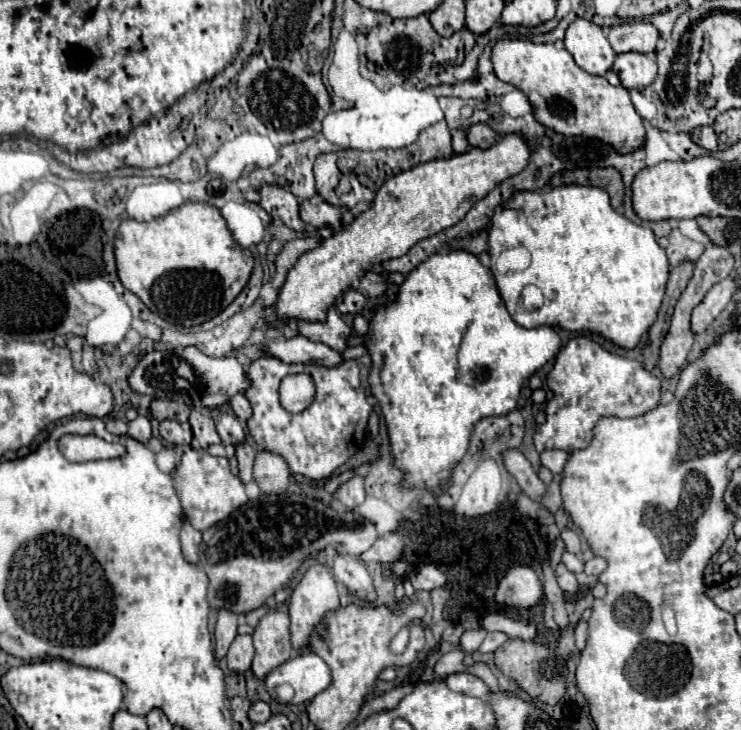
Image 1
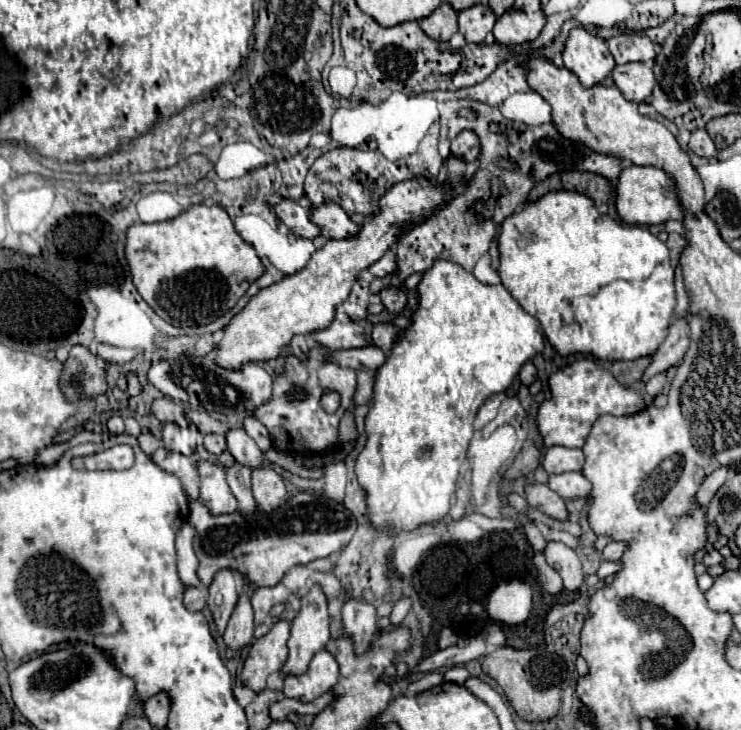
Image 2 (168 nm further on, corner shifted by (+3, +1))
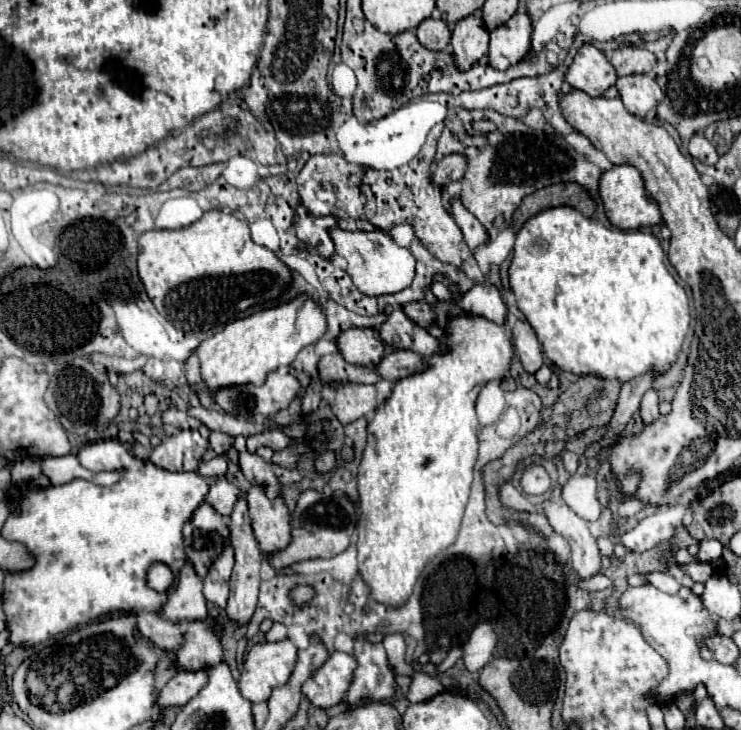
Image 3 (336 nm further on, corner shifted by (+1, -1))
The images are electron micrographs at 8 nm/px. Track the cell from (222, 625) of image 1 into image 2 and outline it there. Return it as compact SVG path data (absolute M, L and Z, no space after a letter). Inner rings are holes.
M219 570L213 578L213 582L209 584L209 598L207 598L207 606L211 608L211 614L215 618L217 630L219 634L225 632L227 620L233 612L233 608L237 606L239 600L239 584L237 584L237 572L233 570Z

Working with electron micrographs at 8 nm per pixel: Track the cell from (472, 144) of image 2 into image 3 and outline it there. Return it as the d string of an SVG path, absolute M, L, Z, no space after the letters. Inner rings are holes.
M449 154L437 164L437 168L433 172L433 180L437 184L445 186L449 182L461 180L465 170L467 170L467 158L463 154Z

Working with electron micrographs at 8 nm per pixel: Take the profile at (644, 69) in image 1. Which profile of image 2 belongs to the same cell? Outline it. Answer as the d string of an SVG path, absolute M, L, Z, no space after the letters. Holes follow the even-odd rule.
M629 62L623 66L615 66L613 70L613 80L615 86L621 90L621 94L631 100L631 102L647 102L651 92L653 92L653 84L655 84L655 76L653 76L653 62Z

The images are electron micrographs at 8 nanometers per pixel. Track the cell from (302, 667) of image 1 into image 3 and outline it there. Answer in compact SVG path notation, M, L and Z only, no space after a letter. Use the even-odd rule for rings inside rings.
M333 652L325 664L301 686L303 698L319 708L339 704L347 694L353 670L355 658L351 654Z

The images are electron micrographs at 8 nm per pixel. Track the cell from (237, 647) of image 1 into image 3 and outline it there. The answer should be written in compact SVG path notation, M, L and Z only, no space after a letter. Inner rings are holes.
M245 494L239 496L239 500L235 504L235 510L231 514L231 522L233 522L231 524L231 544L233 544L233 550L235 550L235 568L233 568L233 576L231 576L231 596L229 596L225 612L227 612L229 620L243 626L243 624L249 624L249 620L253 618L255 606L257 606L257 592L259 592L259 582L261 582L259 570L261 570L261 562L263 562L261 548L259 548L259 544L255 540L255 534L253 534Z

